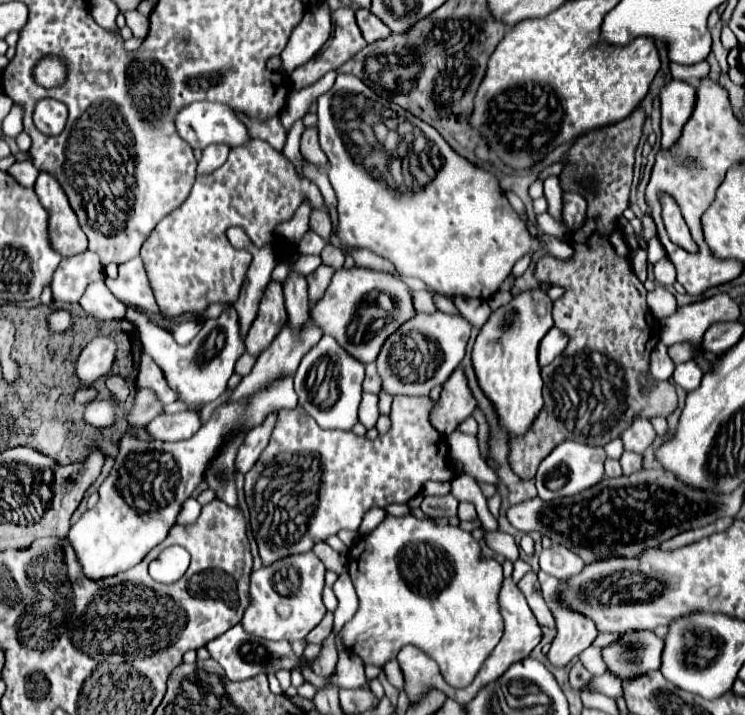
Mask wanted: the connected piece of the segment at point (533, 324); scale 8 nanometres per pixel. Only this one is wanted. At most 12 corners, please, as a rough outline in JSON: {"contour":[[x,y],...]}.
{"contour":[[536,287],[498,307],[472,365],[502,429],[544,405],[538,343],[552,299]]}

